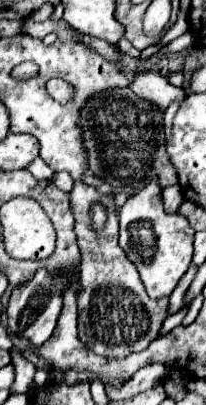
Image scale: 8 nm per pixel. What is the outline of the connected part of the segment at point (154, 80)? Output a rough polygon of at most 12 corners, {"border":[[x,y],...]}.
{"border":[[141,71],[131,83],[135,95],[165,111],[187,97],[157,71]]}

